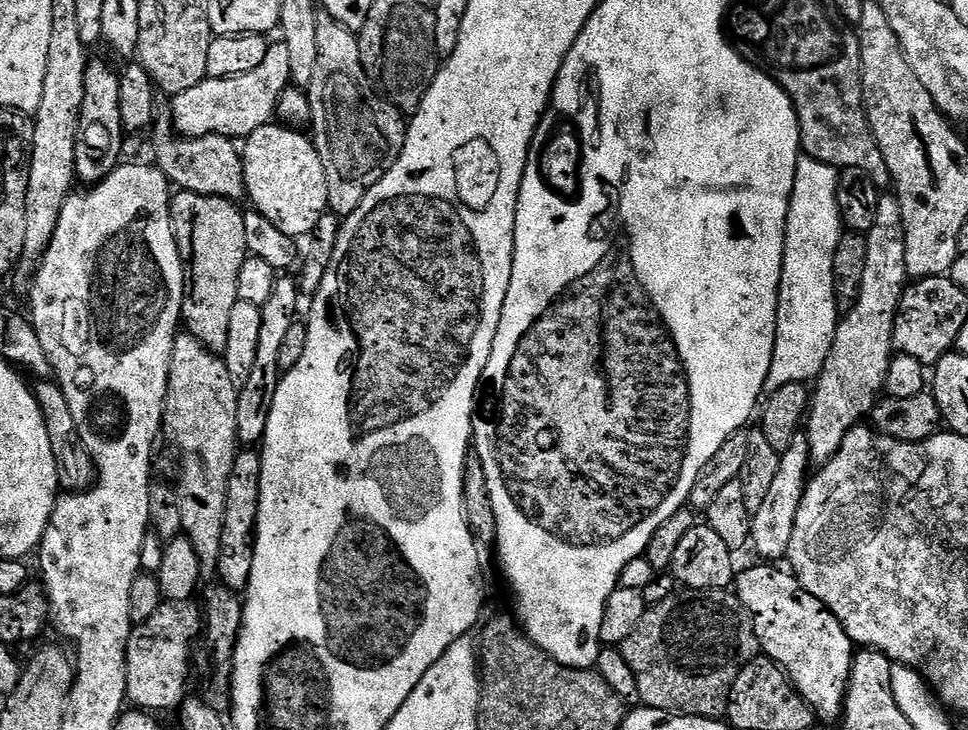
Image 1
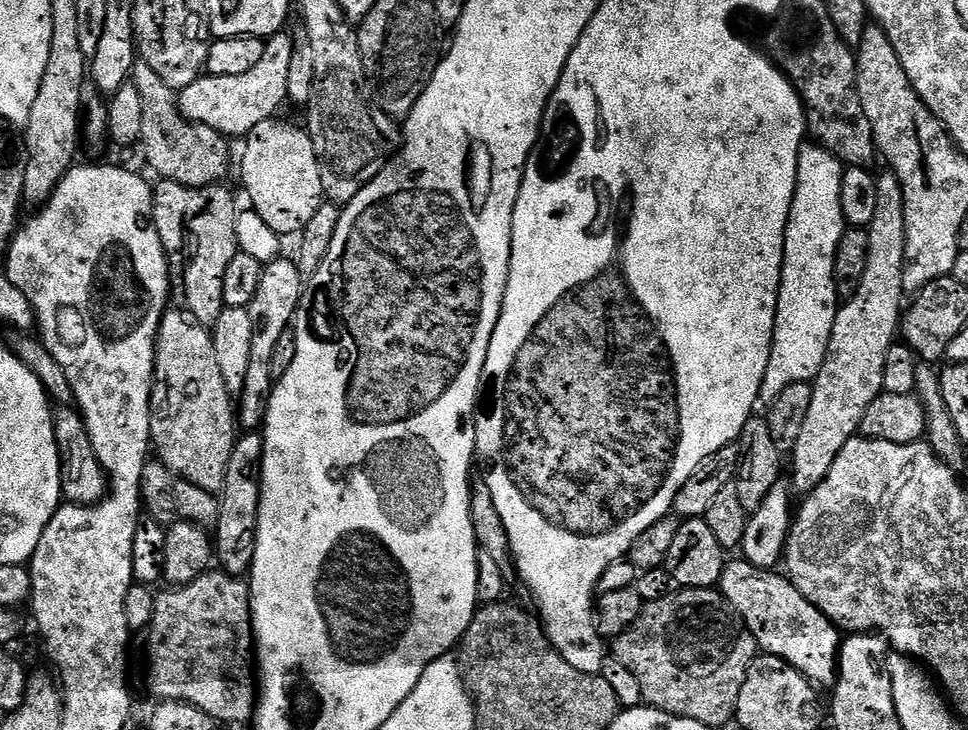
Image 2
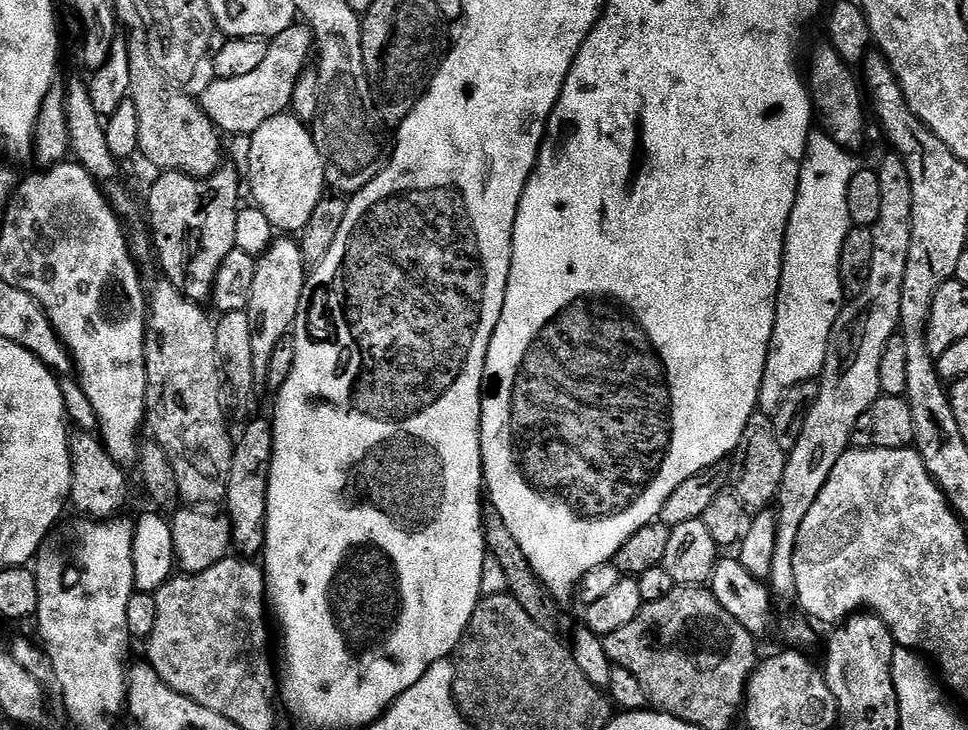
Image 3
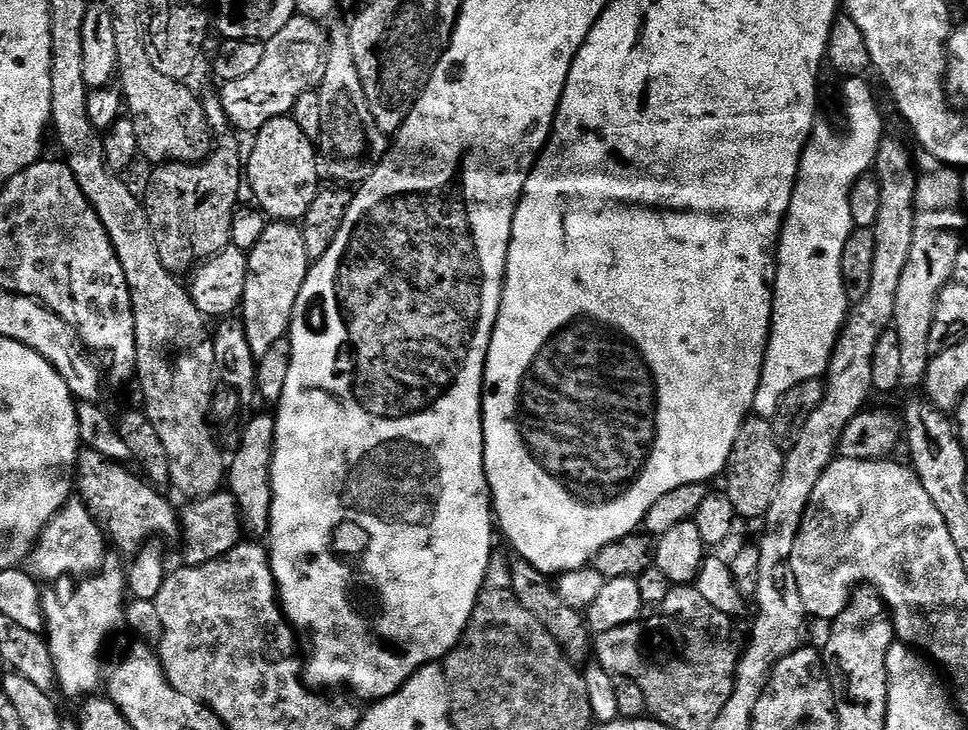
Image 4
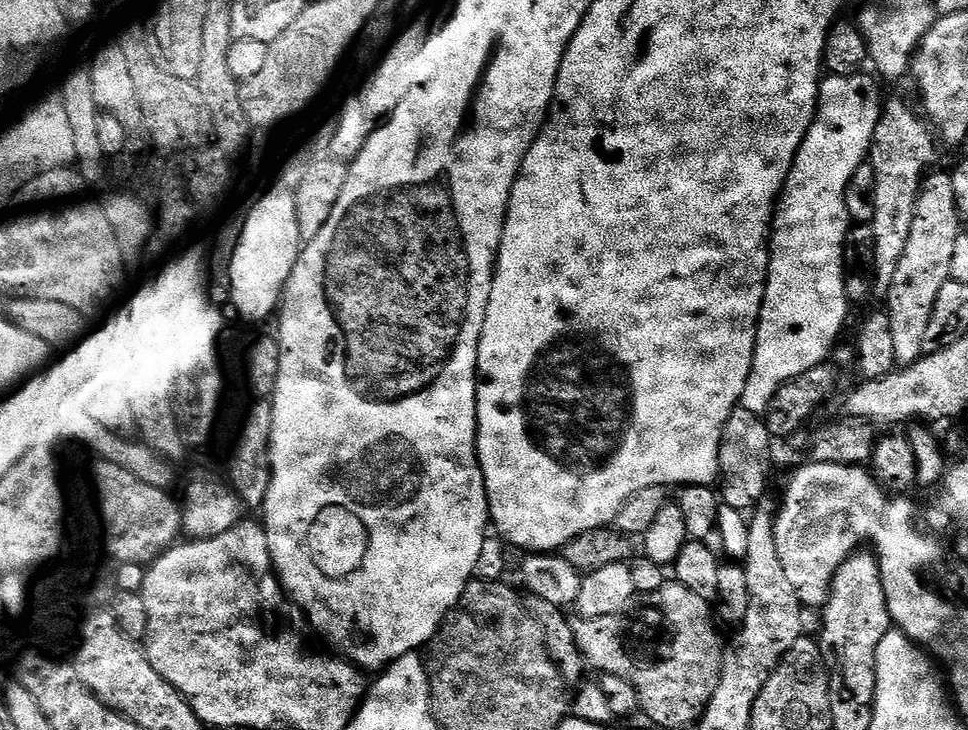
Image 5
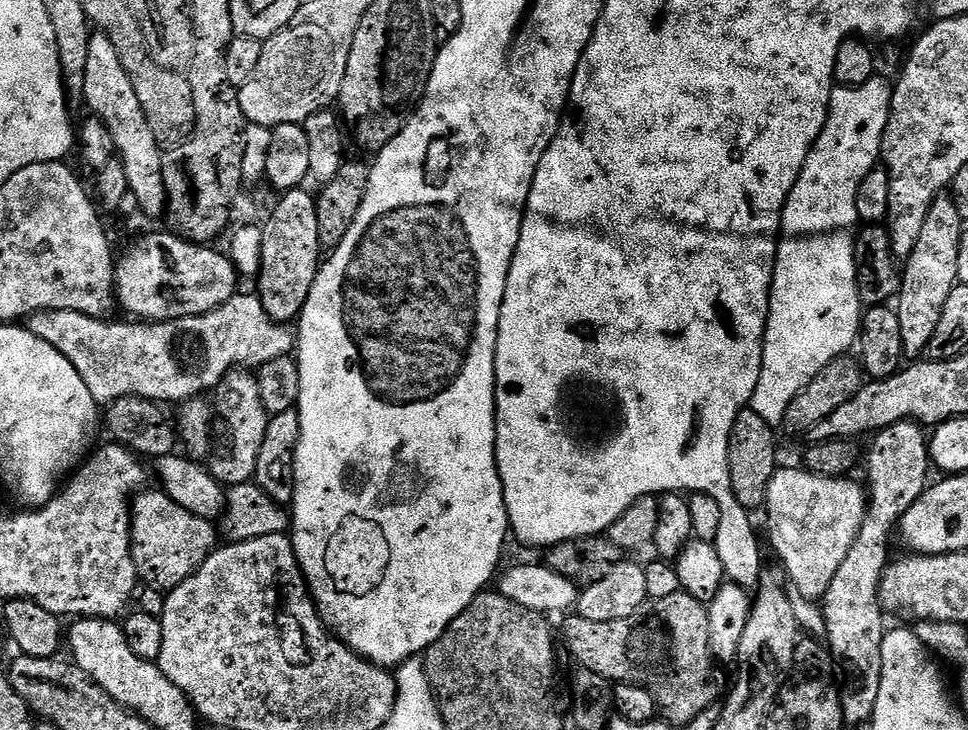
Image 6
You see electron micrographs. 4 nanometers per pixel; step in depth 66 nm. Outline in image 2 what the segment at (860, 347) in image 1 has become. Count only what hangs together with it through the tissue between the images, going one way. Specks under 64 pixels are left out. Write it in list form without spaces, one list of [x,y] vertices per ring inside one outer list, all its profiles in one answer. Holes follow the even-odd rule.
[[[891,174],[877,175],[876,185],[878,206],[874,210],[874,222],[870,222],[866,229],[870,238],[866,274],[862,274],[856,293],[836,309],[834,330],[830,334],[830,346],[826,346],[822,370],[818,370],[816,379],[811,381],[810,410],[806,413],[802,431],[798,433],[798,442],[790,453],[790,484],[800,494],[814,491],[824,481],[826,474],[830,474],[830,466],[834,466],[834,458],[842,454],[842,446],[859,433],[870,402],[884,391],[882,370],[886,366],[886,354],[890,354],[890,346],[897,343],[902,328],[902,309],[906,304],[904,195],[898,178]]]

